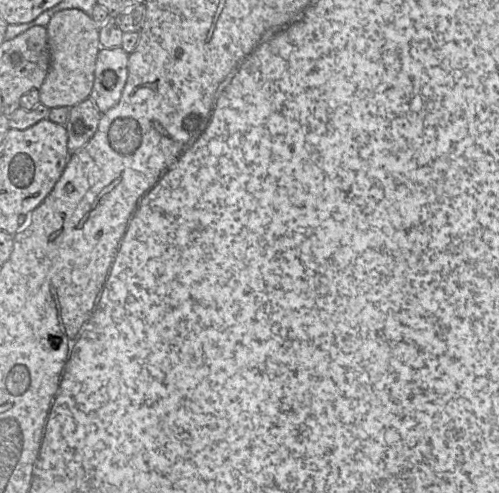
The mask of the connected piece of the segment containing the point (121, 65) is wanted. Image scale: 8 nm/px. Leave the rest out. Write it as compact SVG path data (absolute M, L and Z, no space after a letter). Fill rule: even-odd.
M122 47L100 49L90 94L100 113L119 103L128 79L128 61L129 54Z

